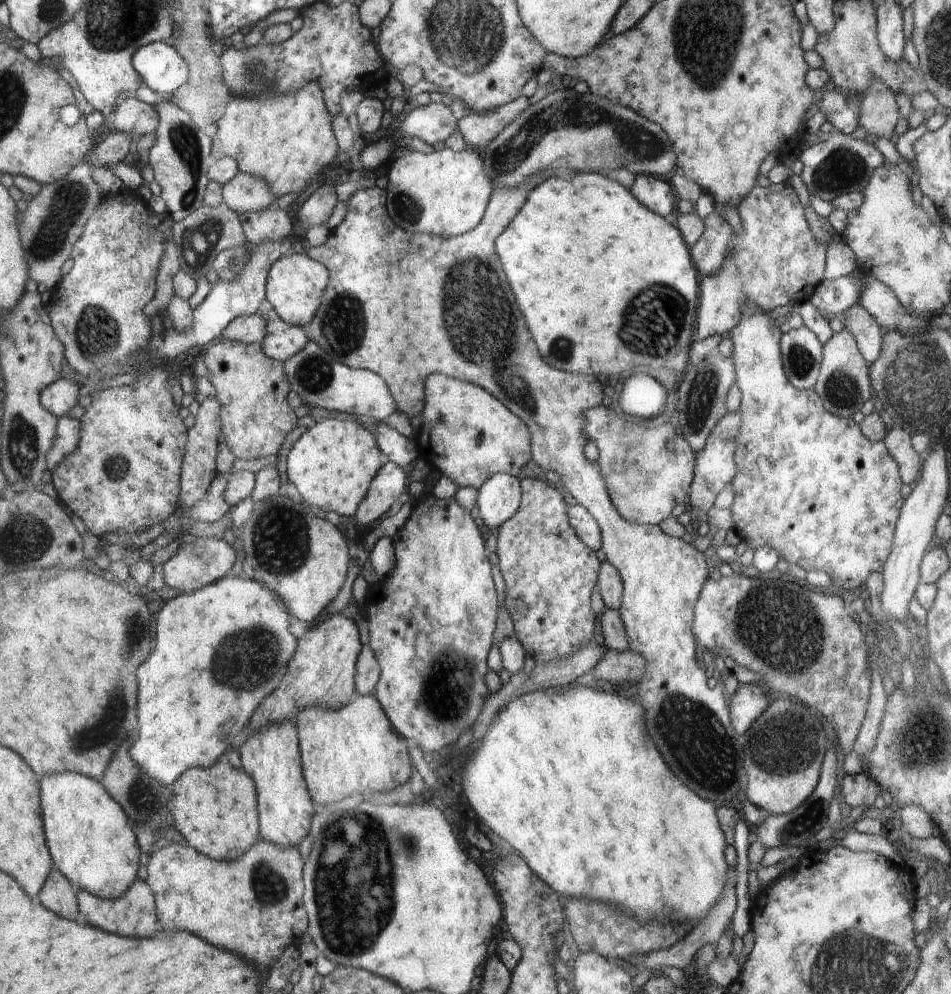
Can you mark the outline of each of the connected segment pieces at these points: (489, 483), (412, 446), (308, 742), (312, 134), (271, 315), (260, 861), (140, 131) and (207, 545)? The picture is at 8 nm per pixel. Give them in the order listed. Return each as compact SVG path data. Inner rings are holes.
M496 473L479 488L475 510L488 528L500 528L517 514L521 506L518 479Z
M380 422L377 441L382 449L382 460L387 463L402 465L403 467L420 456L415 438L405 437L397 429L390 428L385 422Z
M356 695L349 705L337 711L317 705L304 707L298 713L297 723L305 781L321 809L358 792L392 792L408 782L412 768L405 736L398 736L374 695Z
M312 81L308 83L302 90L299 90L297 93L290 93L285 97L274 97L276 100L268 100L268 102L262 102L260 98L256 98L256 102L252 100L242 100L242 97L232 97L228 101L227 107L225 108L226 114L223 114L218 121L218 133L214 136L212 140L212 150L211 154L216 158L216 160L223 159L224 157L230 157L236 161L238 170L241 173L250 173L252 176L261 177L268 182L268 186L272 189L273 196L280 198L281 196L286 196L291 192L300 192L304 186L309 186L311 182L317 178L318 174L323 173L322 170L327 168L332 164L332 160L336 158L336 152L338 152L338 146L336 146L335 134L333 131L333 118L330 116L329 109L325 104L324 90L316 82Z
M271 309L264 315L266 323L266 336L262 348L267 357L282 361L283 364L296 355L308 342L302 327L291 325L278 313Z
M260 838L244 855L233 861L217 861L198 852L190 845L174 843L166 848L156 849L149 856L148 885L156 897L157 919L160 928L183 933L192 933L211 945L231 952L242 959L257 964L262 972L268 972L274 962L282 956L284 948L294 942L301 942L302 934L309 928L308 918L304 916L302 892L302 860L296 847L282 849L273 842Z
M135 96L122 99L114 114L115 130L129 135L134 143L141 136L154 133L159 123L157 108L138 100Z
M189 538L181 539L178 551L168 562L163 564L164 580L168 586L178 588L182 592L193 593L228 576L236 560L236 549L230 548L226 542L218 538L198 538L190 542Z

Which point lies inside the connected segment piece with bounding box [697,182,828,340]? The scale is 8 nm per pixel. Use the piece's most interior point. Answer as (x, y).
(776, 261)

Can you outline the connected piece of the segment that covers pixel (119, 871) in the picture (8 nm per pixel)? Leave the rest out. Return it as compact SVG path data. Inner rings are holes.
M58 773L42 778L42 814L46 816L44 822L49 852L52 854L54 866L71 882L75 891L86 891L95 897L113 901L125 895L125 892L129 891L129 888L133 886L133 882L136 881L140 850L138 850L138 842L136 842L137 836L134 836L135 832L132 832L132 828L128 826L128 818L126 818L126 814L122 812L122 809L123 808L120 808L120 806L112 800L112 796L110 796L108 790L104 788L104 785L93 778L80 773Z

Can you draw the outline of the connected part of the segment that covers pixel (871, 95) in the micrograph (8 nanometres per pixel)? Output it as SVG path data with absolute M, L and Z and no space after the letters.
M875 80L869 91L862 96L859 126L862 126L867 134L888 140L892 138L894 126L902 116L894 97L881 80Z

